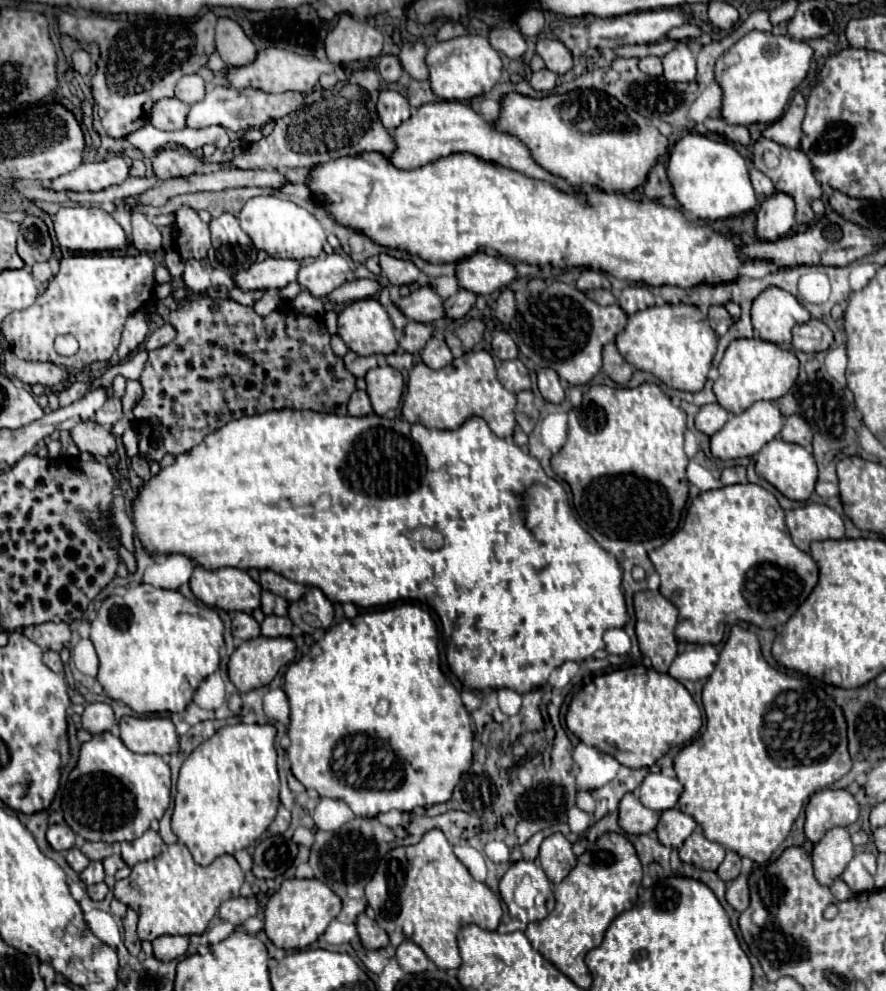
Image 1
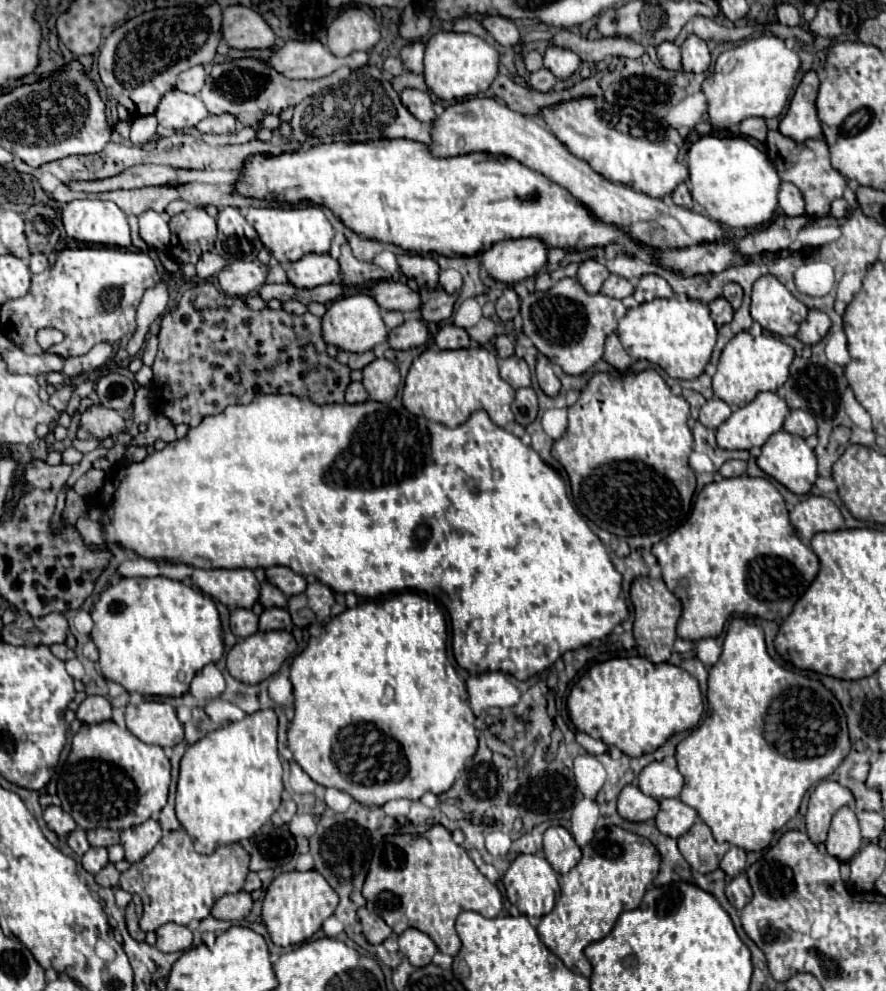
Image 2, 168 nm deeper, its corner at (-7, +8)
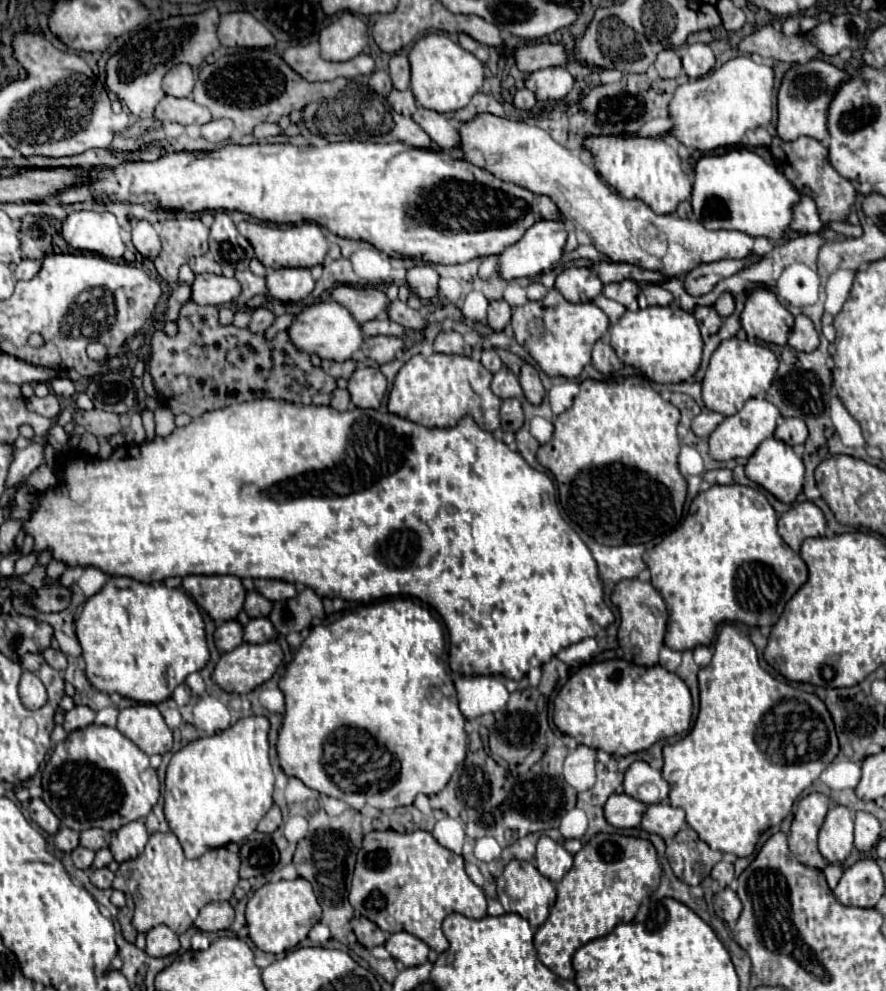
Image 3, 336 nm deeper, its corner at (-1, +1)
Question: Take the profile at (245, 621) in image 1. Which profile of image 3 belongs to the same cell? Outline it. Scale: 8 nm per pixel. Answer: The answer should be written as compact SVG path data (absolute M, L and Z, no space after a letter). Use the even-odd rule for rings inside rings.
M233 619L233 621L225 621L219 623L215 629L215 645L221 653L231 651L233 647L243 643L243 627Z

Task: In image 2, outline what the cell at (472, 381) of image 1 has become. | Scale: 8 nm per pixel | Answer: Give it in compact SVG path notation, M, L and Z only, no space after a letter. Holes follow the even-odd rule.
M465 348L465 350L425 350L411 366L405 388L403 406L427 420L455 428L463 424L475 410L485 410L497 426L513 422L511 404L515 400L515 388L499 376L497 356L487 348Z

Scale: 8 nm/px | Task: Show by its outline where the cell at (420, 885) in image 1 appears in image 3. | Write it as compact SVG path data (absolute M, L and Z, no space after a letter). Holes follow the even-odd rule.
M389 829L367 833L357 853L349 903L359 915L371 919L383 931L409 931L437 953L449 947L441 931L441 921L449 913L459 911L475 919L487 915L485 893L467 877L463 857L441 847L427 831L397 833Z

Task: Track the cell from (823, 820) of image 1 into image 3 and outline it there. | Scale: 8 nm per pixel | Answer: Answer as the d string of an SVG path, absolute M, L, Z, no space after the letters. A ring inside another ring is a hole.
M811 793L803 797L797 805L797 813L791 823L791 831L787 835L787 843L791 853L807 867L825 869L827 861L817 849L817 833L827 815L829 799L821 793Z

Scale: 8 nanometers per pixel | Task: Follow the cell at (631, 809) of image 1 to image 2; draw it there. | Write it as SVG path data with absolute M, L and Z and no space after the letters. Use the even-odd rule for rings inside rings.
M627 786L619 794L617 810L625 820L647 822L653 820L659 812L659 802L651 796L645 796L637 786Z

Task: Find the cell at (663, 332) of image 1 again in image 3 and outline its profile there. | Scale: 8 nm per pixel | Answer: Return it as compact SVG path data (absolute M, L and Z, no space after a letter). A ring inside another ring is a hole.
M645 307L639 311L625 311L615 325L611 325L611 347L625 365L639 369L655 383L681 383L695 375L701 365L703 341L697 321L681 307Z

